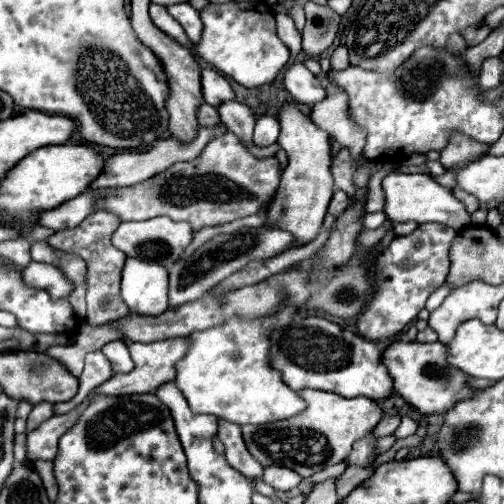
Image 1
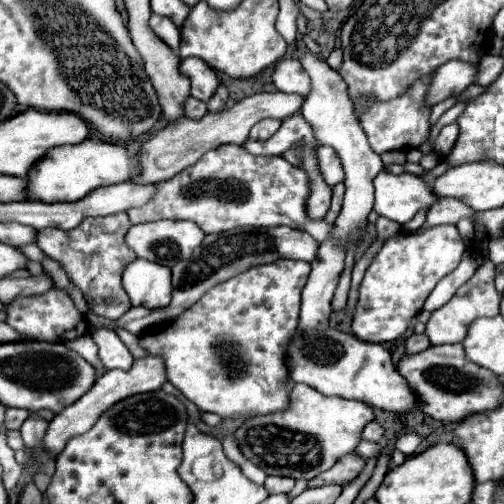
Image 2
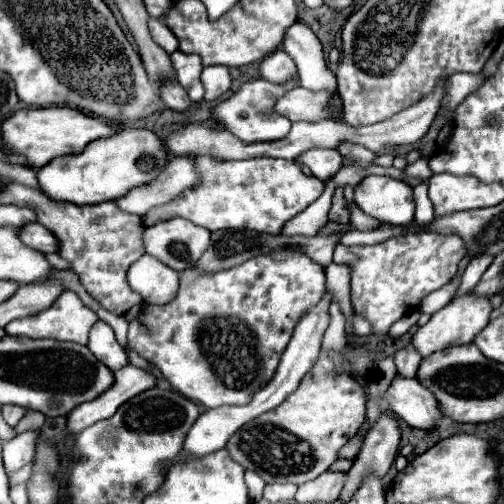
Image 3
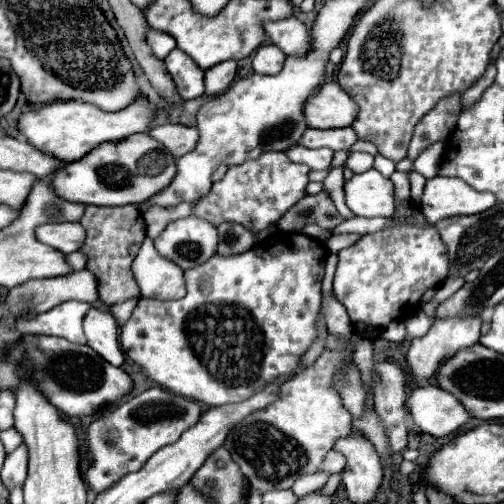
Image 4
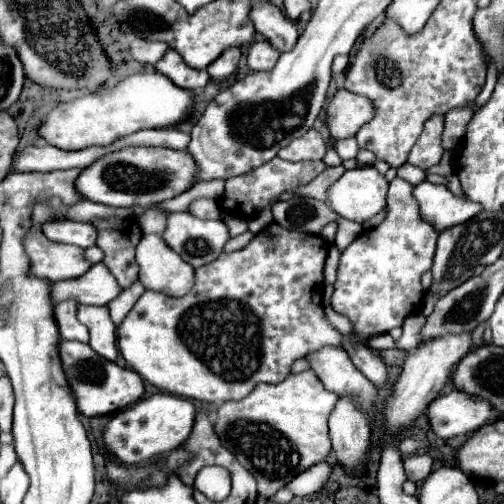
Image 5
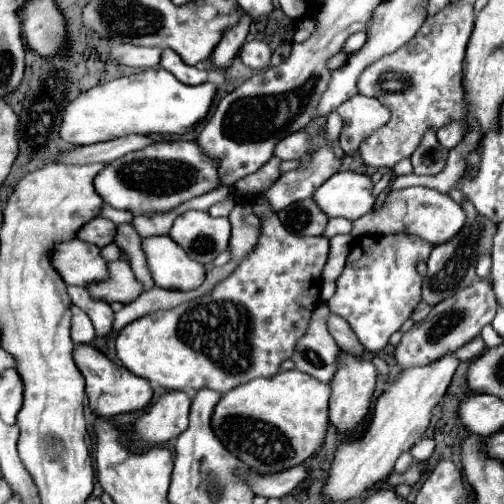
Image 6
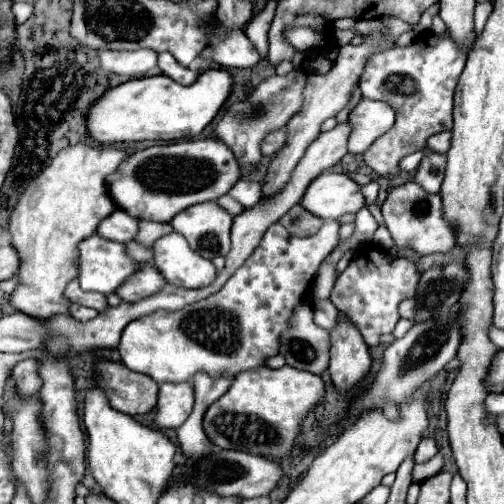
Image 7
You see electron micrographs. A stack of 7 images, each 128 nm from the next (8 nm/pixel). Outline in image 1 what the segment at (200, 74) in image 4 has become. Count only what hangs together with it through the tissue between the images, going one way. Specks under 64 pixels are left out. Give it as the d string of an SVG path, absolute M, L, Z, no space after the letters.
M204 68L202 70L202 98L210 106L218 106L226 100L234 100L234 90L230 88L228 80L220 72L212 68Z

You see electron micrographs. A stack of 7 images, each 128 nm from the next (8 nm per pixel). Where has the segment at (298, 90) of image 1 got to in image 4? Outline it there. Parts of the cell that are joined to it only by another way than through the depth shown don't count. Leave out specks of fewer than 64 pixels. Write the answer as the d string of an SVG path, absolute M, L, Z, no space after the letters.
M262 44L256 50L256 56L252 60L252 68L256 74L276 74L282 70L286 60L286 54L276 48L276 44Z

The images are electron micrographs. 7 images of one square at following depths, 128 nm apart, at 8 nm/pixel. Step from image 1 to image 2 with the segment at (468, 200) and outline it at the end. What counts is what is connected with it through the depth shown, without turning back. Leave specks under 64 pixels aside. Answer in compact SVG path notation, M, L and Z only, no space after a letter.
M444 198L441 199L441 203L435 203L427 213L427 220L420 230L416 232L422 232L422 230L434 227L442 224L453 224L464 218L472 218L475 214L471 208L468 208L463 202L455 198Z

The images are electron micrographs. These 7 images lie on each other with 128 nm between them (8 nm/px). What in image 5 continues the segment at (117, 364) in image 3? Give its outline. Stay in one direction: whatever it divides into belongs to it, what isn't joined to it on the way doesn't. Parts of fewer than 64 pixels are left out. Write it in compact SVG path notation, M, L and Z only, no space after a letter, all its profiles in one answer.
M78 304L78 320L90 328L90 346L106 360L116 360L116 326L110 320L108 306Z

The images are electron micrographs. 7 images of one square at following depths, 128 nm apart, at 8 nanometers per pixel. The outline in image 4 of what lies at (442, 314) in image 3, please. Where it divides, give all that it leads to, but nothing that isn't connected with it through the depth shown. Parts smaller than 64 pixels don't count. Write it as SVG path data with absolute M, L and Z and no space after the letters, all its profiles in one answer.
M470 316L470 318L442 318L442 320L434 320L432 328L428 330L426 336L412 340L410 350L406 354L406 362L408 362L408 374L410 380L414 384L426 384L432 376L438 374L440 364L444 364L446 360L450 360L458 350L474 346L480 340L480 316Z

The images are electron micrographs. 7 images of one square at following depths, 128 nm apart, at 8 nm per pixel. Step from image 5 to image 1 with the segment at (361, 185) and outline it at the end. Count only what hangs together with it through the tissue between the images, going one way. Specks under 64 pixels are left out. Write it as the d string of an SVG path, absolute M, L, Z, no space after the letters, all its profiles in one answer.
M390 172L382 180L382 190L384 190L384 198L386 198L384 214L390 222L410 222L410 220L418 222L418 224L440 222L440 224L454 228L456 232L460 232L462 228L468 228L468 224L470 224L470 214L466 212L464 204L454 198L452 190L436 184L426 174Z

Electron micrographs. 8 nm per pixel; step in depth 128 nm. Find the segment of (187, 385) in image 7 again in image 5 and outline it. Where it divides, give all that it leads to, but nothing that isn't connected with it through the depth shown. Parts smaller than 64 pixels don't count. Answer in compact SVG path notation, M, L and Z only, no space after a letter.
M158 392L150 398L138 400L134 406L110 418L110 422L104 428L106 450L122 464L138 464L142 460L152 458L154 454L178 448L188 438L194 418L196 418L196 406L192 404L192 400Z

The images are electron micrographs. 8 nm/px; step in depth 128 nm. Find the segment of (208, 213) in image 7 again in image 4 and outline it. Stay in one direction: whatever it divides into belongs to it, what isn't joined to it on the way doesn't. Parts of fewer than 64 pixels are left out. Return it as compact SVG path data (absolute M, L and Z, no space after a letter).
M188 216L170 222L156 238L156 250L168 260L188 270L204 264L216 254L218 228L198 216Z

